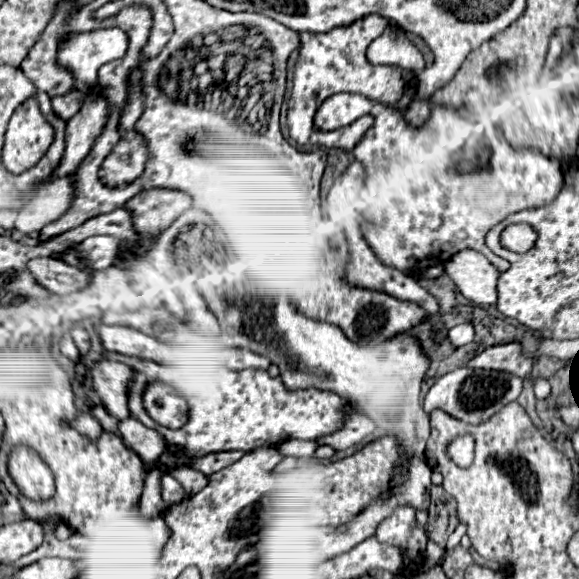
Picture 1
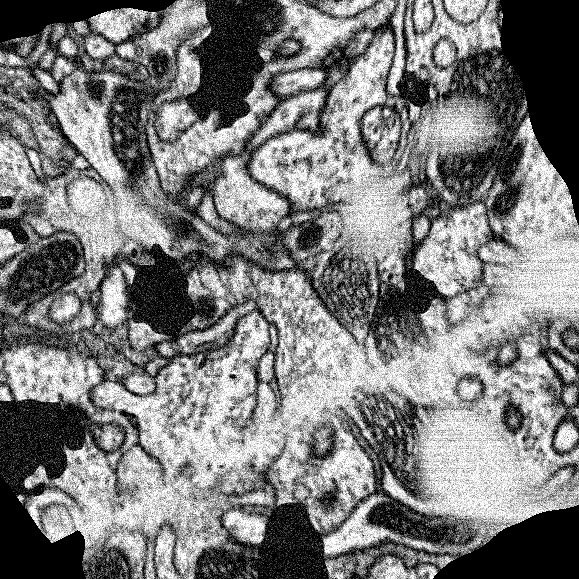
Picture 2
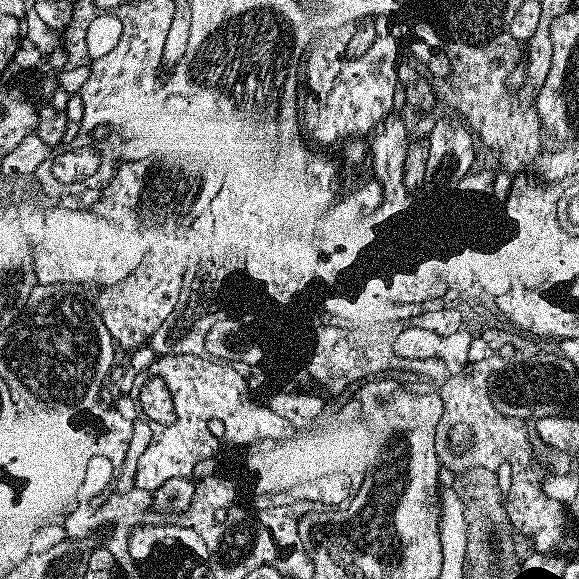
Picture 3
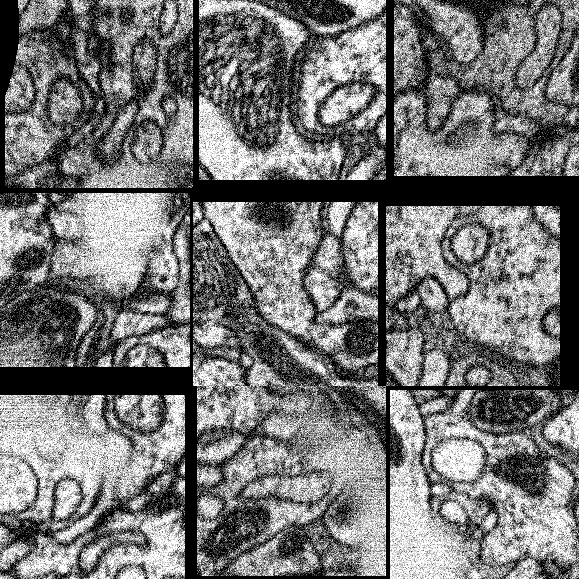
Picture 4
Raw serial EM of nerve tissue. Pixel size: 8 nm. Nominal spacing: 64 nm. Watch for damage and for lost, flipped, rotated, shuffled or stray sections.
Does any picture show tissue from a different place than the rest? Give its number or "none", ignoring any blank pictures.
none

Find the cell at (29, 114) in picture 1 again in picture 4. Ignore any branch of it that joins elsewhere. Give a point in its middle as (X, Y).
(67, 102)

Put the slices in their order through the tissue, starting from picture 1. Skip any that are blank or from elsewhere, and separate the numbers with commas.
1, 4, 2, 3

